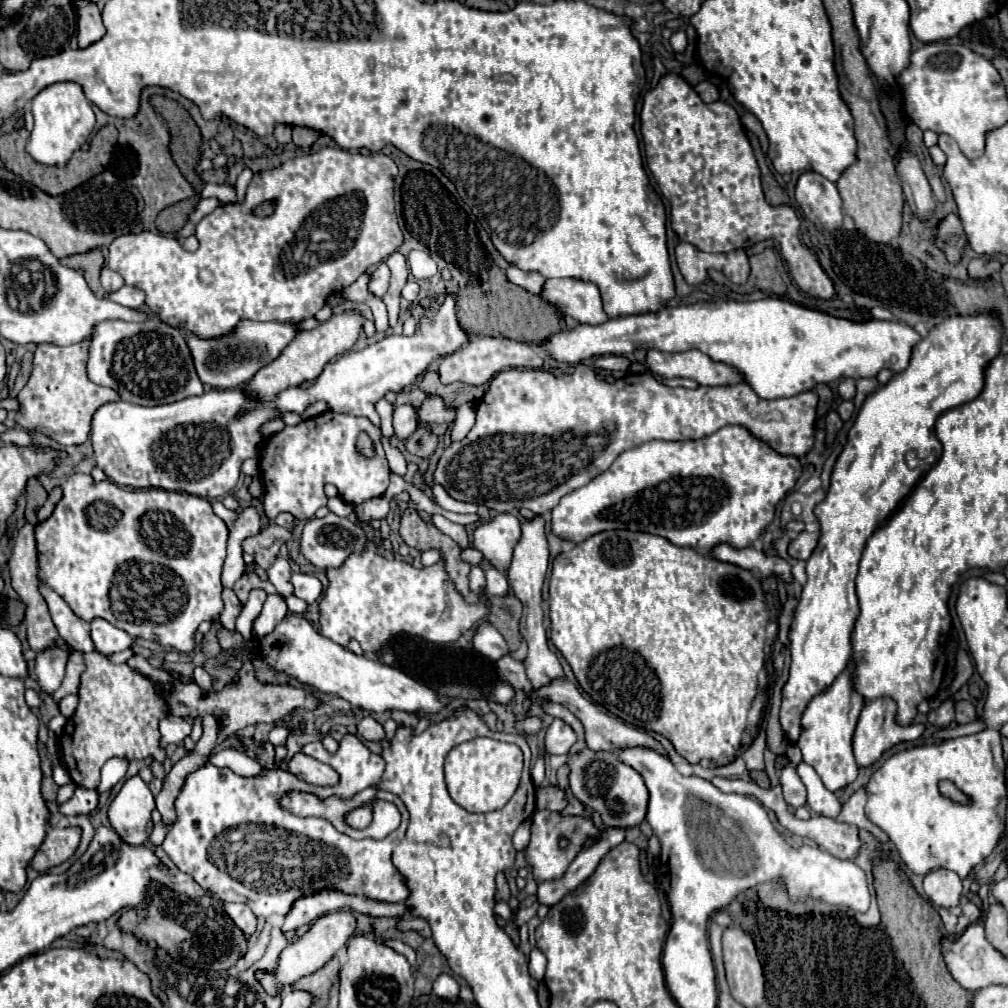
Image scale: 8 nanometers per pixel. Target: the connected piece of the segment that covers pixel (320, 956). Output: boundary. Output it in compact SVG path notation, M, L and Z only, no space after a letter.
M342 911L342 913L328 913L322 915L320 919L316 919L310 929L294 939L290 945L286 945L278 957L278 965L274 971L256 971L256 979L260 979L260 985L268 991L268 995L280 995L284 989L292 989L292 985L302 979L308 977L312 973L316 973L318 969L322 969L340 949L344 949L348 937L354 933L356 929L356 919L350 911Z

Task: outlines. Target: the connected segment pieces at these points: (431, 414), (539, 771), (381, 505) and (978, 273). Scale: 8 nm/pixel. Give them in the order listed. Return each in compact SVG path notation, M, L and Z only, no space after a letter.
M428 397L422 405L420 405L420 419L424 423L446 423L454 419L454 411L448 411L444 407L444 401L440 397Z
M538 751L538 761L532 767L532 780L536 787L541 785L545 779L545 764L544 759L540 751Z
M374 497L364 501L362 505L354 507L354 513L362 519L362 521L370 521L370 519L384 519L390 511L390 503L386 497Z
M978 257L968 263L968 275L972 279L986 279L996 271L1000 271L1000 261L992 257Z

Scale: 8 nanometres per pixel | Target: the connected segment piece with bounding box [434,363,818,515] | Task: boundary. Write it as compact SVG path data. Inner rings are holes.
M576 365L576 371L574 373L566 373L566 375L552 375L550 371L542 371L542 369L508 369L508 371L502 371L498 373L492 381L490 381L490 387L488 391L484 393L484 397L478 401L476 405L476 423L474 427L470 429L470 433L466 435L466 439L458 441L458 443L452 443L440 457L438 461L438 469L436 469L436 475L434 475L434 481L444 485L444 489L458 501L468 501L468 503L476 503L476 505L486 505L488 509L494 509L498 513L506 513L506 511L512 511L514 509L520 509L520 507L526 507L526 509L532 509L534 513L546 513L550 509L554 509L558 505L558 501L572 493L574 489L578 487L584 487L586 483L590 483L596 475L604 473L612 461L622 453L622 451L630 451L632 447L638 447L642 443L648 443L648 441L656 441L656 439L662 439L662 441L684 441L684 439L702 439L702 437L708 437L712 433L716 433L718 429L726 427L726 425L744 425L748 427L758 439L762 439L764 443L768 443L770 447L774 447L778 453L782 455L794 455L794 457L800 457L804 453L808 453L814 445L814 419L816 419L816 405L818 405L818 395L814 391L804 391L792 399L774 399L774 401L766 401L766 399L760 399L754 389L748 385L748 383L738 383L738 385L730 385L730 387L696 387L696 389L684 389L684 387L666 387L662 383L658 383L652 375L648 373L631 373L626 374L621 379L614 381L614 383L606 383L606 381L600 381L596 377L596 371L588 365ZM772 413L780 413L780 421L766 421L768 415Z

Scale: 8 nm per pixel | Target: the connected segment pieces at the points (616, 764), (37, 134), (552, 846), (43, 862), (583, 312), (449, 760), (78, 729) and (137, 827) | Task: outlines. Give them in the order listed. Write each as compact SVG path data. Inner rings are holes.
M578 735L578 741L572 745L572 751L568 753L566 765L570 767L570 791L574 797L578 797L586 807L600 813L604 825L608 827L636 827L646 817L648 807L648 789L644 785L644 779L638 771L624 765L616 753L608 751L592 751L584 735Z
M54 83L40 91L32 99L32 115L34 115L34 131L30 133L28 153L44 165L66 165L68 159L80 145L86 143L88 135L96 125L96 117L92 111L92 103L86 99L82 87L78 83Z
M536 811L534 819L532 819L532 827L530 827L530 843L524 849L526 861L532 867L532 873L537 883L543 881L556 880L564 875L564 871L568 869L568 865L574 861L574 855L578 855L582 851L582 847L586 845L588 839L598 837L600 829L594 825L594 821L590 817L584 815L562 815L556 811ZM560 837L568 837L570 845L566 849L558 847L558 839Z
M50 827L44 843L40 845L40 849L36 851L36 855L32 859L32 867L38 873L44 873L50 867L64 863L66 859L70 859L76 853L78 843L80 843L78 827L66 827L66 829Z
M546 279L540 297L552 303L562 315L570 315L580 323L600 325L608 319L604 317L600 291L594 283L580 279Z
M472 739L454 747L446 757L446 781L450 797L470 813L502 809L514 795L522 773L522 751L512 743Z
M96 651L86 653L84 663L86 671L82 673L82 691L78 693L78 713L70 717L70 723L66 723L60 735L62 757L72 781L84 789L96 789L100 769L110 757L154 757L162 763L166 751L160 747L158 721L168 715L168 707L152 681L132 671L126 663L110 663Z
M130 777L108 809L112 829L128 845L144 845L152 833L150 813L154 809L154 795L148 785L138 777Z

